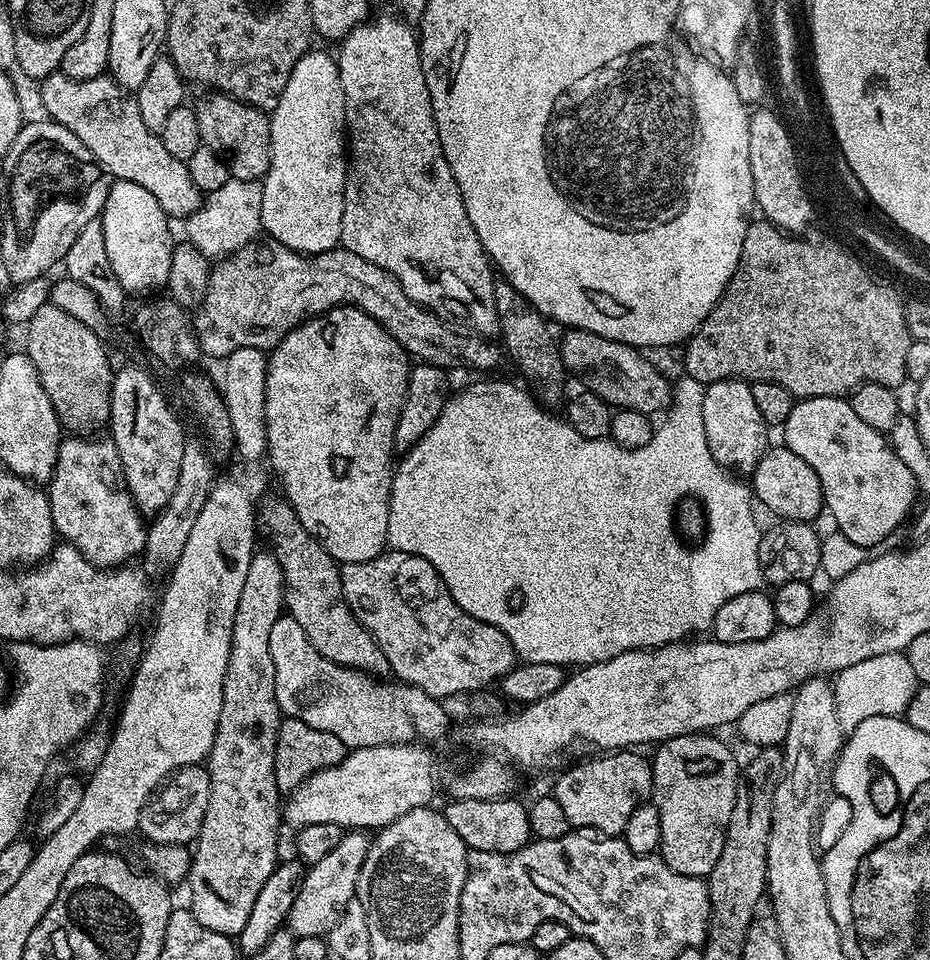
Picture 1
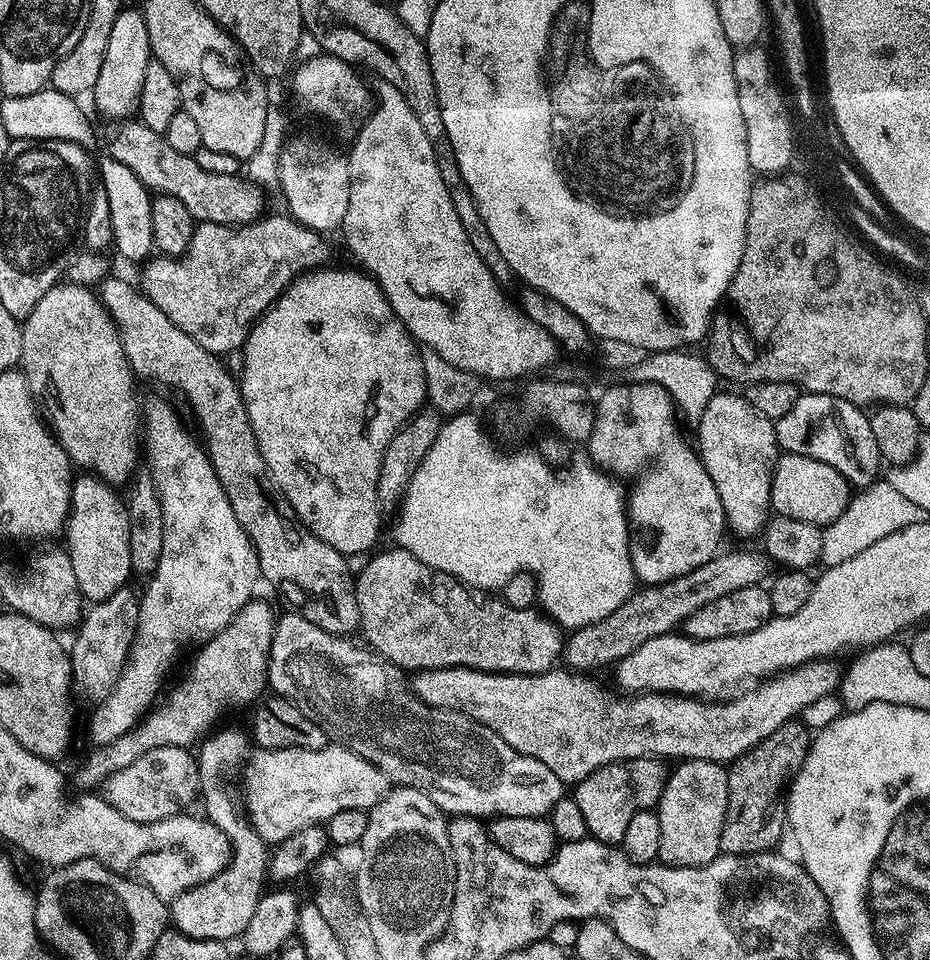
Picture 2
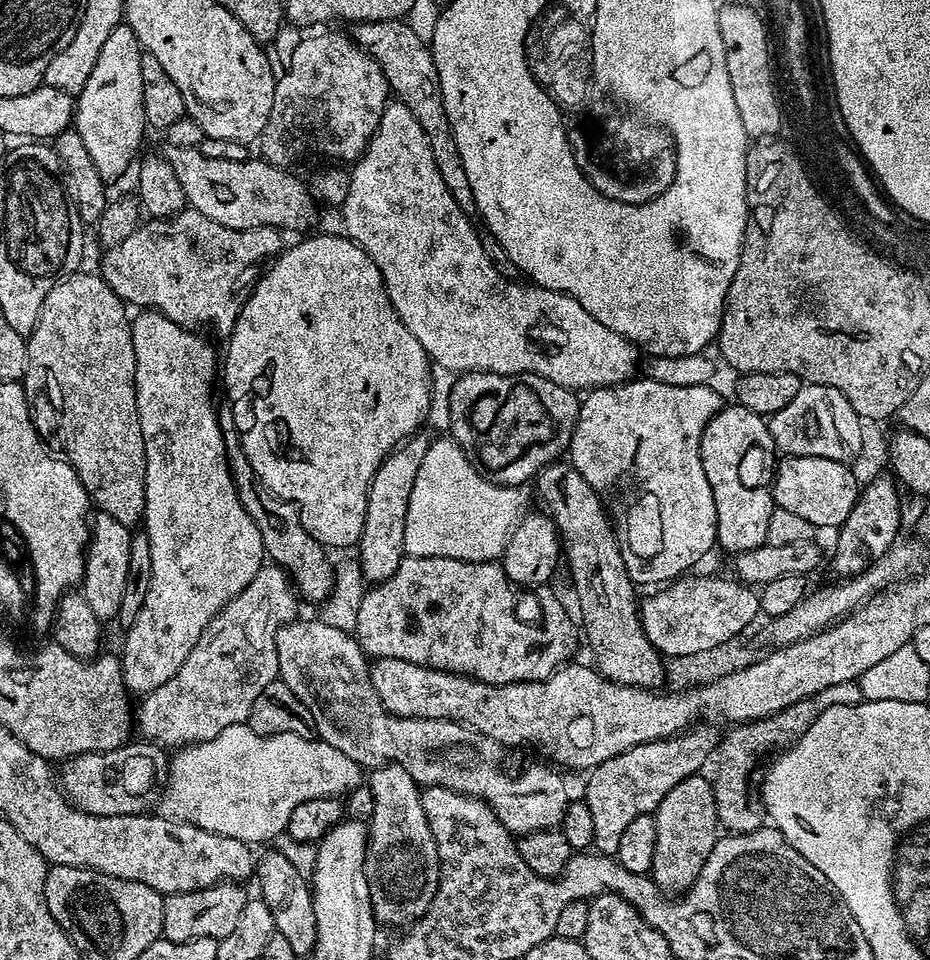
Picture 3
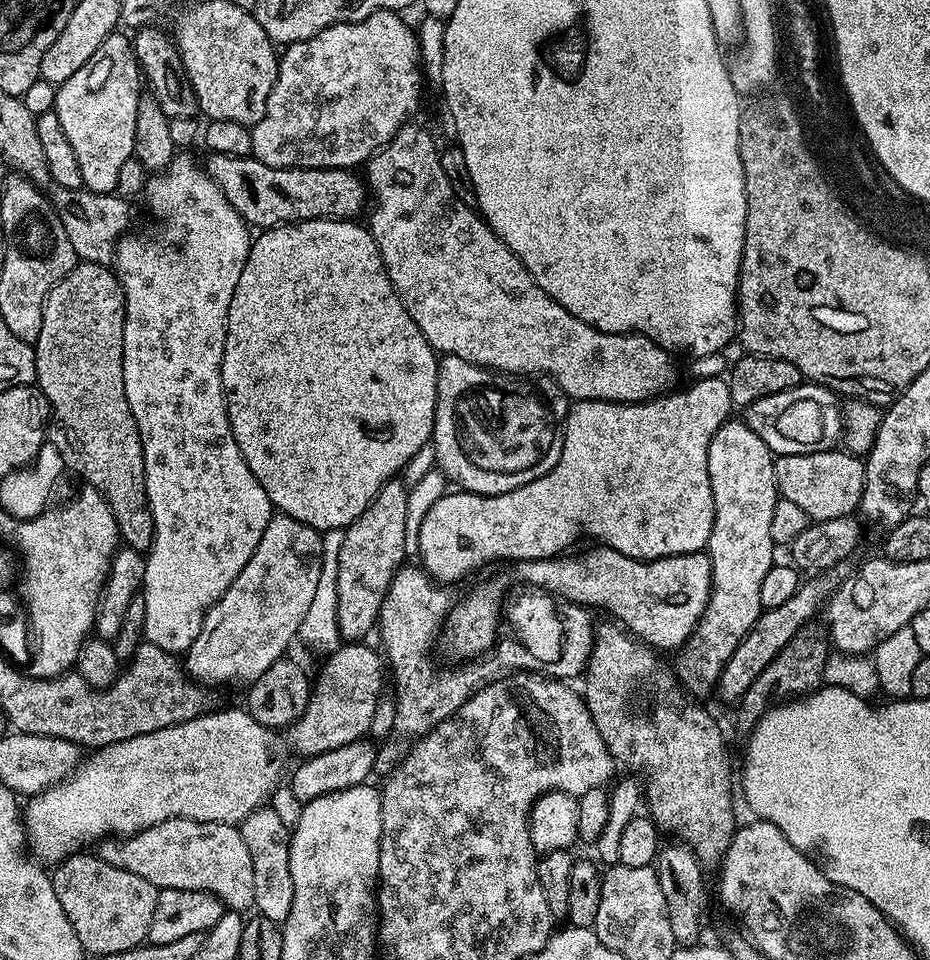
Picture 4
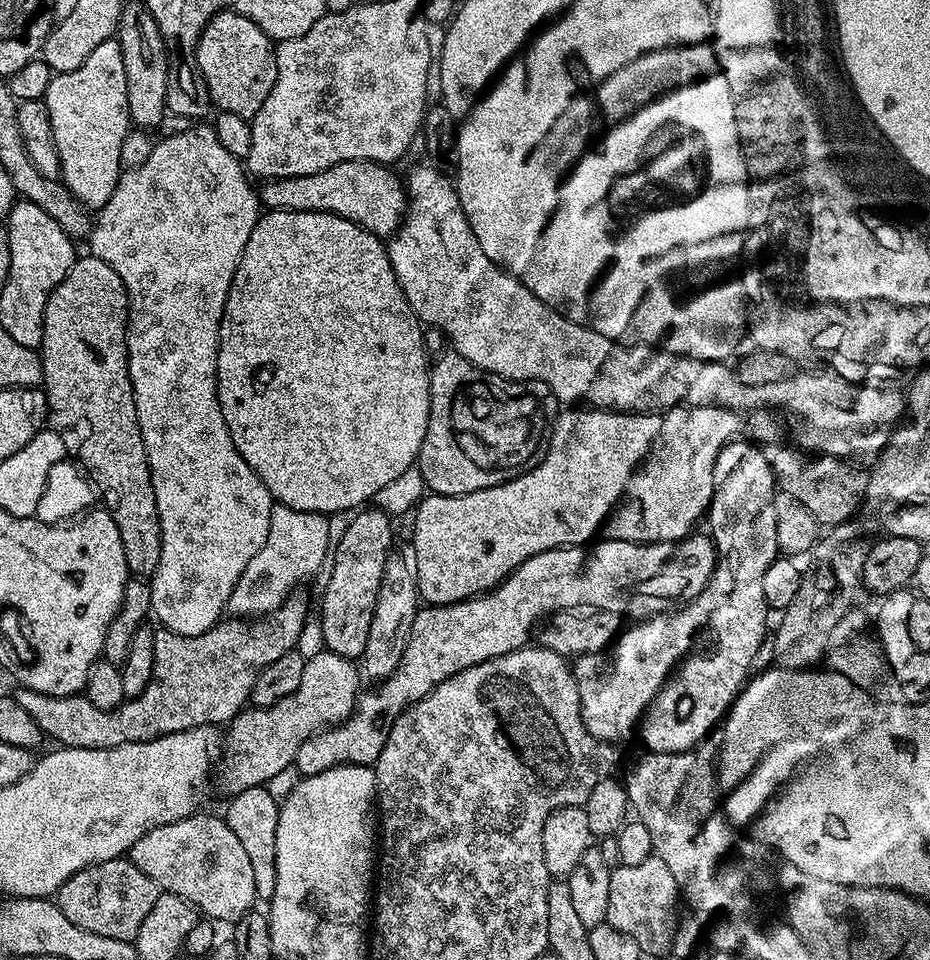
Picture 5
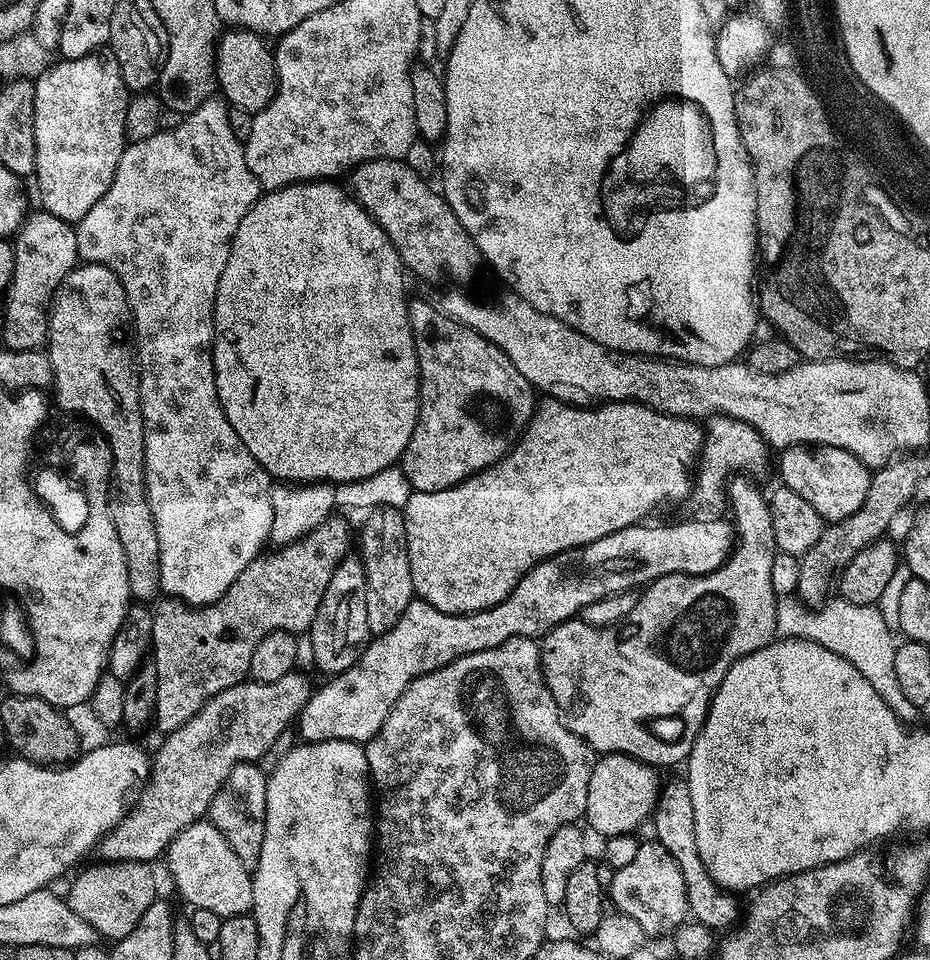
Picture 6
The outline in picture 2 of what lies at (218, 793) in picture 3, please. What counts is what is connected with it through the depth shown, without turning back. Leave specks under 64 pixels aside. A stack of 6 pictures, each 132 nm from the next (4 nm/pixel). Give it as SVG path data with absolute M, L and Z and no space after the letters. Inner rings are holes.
M335 742L318 750L260 750L253 757L250 772L251 768L252 792L246 808L253 828L269 846L281 844L298 830L323 825L338 810L371 810L390 791L389 776L381 768Z

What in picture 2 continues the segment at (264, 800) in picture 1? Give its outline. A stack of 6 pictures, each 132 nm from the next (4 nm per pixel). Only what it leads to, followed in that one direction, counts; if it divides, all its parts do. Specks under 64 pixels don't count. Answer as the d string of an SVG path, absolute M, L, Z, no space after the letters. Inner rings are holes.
M224 728L221 732L215 732L213 731L199 745L200 752L198 751L196 756L202 804L204 800L202 812L214 826L218 826L218 830L222 830L222 834L226 834L232 847L232 860L222 871L214 874L210 882L202 882L183 892L177 900L171 901L170 920L175 931L182 932L190 938L232 942L235 936L236 939L243 937L246 926L250 926L250 918L254 918L254 910L265 891L270 848L253 828L251 819L246 815L241 801L240 804L236 801L236 792L232 789L236 775L243 768L245 771L250 760L249 733L245 729L243 732L240 728Z

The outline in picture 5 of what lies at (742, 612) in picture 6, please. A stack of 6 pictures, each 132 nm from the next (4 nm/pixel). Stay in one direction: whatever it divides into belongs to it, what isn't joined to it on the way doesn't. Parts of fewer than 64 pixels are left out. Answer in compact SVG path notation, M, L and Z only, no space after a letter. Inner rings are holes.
M737 438L724 445L724 449L718 454L716 465L714 466L714 494L712 495L712 507L706 513L706 524L713 528L713 533L720 532L718 536L718 547L716 550L716 569L712 572L712 577L708 579L708 584L697 596L691 600L681 603L677 612L664 612L661 616L655 614L641 619L633 628L625 627L617 635L614 643L605 652L590 652L586 656L575 657L571 665L572 675L576 678L578 686L578 698L580 699L580 714L586 730L595 740L607 742L609 745L616 744L619 740L628 740L636 732L636 727L641 728L640 736L644 739L644 748L650 752L691 752L697 744L705 739L704 736L712 727L719 725L724 717L728 715L728 709L731 708L733 700L739 694L749 679L753 671L752 663L756 660L756 655L760 652L760 647L764 644L764 635L769 635L770 624L768 628L768 615L770 609L766 602L766 594L762 594L762 577L766 575L766 569L770 562L774 562L780 547L778 546L778 529L774 519L774 498L778 491L776 483L776 473L772 471L771 459L759 452L755 443L747 439ZM748 443L748 444L747 444ZM756 447L756 448L755 448ZM716 531L716 532L715 532ZM628 628L628 629L627 629ZM752 668L752 669L751 669ZM749 671L749 672L748 672ZM681 712L684 720L679 720L676 715ZM609 740L609 741L608 741ZM612 743L612 744L611 744Z

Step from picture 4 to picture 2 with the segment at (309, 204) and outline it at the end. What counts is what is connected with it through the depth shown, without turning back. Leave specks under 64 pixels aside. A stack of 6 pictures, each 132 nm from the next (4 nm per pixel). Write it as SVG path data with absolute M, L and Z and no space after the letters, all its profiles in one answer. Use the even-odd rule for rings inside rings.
M128 118L121 124L124 125L113 134L106 148L107 155L132 170L153 193L173 196L182 202L196 221L239 226L250 224L261 215L259 191L239 175L206 174L206 170L198 166L195 156L178 154L163 134L150 130L150 126L141 124L139 119Z

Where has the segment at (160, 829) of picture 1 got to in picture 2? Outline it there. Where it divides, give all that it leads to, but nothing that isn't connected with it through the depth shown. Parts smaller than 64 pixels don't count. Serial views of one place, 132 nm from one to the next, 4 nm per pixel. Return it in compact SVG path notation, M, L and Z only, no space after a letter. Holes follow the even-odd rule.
M158 746L154 750L146 750L146 754L142 754L142 758L130 762L130 766L126 766L126 770L117 772L111 780L107 781L107 799L126 818L143 824L162 822L171 816L187 813L191 809L188 807L195 800L197 803L200 796L200 775L196 765L196 756L190 753L188 748L179 748L178 746Z

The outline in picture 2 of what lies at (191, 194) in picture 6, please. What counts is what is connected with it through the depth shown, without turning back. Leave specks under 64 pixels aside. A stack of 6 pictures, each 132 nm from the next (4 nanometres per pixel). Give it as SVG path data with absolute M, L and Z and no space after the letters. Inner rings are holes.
M160 404L150 409L148 416L146 412L146 444L148 440L148 456L152 462L150 475L156 483L164 511L162 554L151 575L152 582L140 599L140 621L130 662L124 667L122 678L112 693L95 707L97 709L88 724L88 736L96 746L114 742L133 731L145 715L144 710L155 698L164 671L171 664L181 640L190 636L215 636L249 604L256 583L262 580L258 554L252 549L246 530L242 530L238 518L234 518L234 510L230 510L230 498L226 498L226 490L222 490L218 474L214 474L214 468L210 466L201 443L193 436L180 425L175 412L166 405Z

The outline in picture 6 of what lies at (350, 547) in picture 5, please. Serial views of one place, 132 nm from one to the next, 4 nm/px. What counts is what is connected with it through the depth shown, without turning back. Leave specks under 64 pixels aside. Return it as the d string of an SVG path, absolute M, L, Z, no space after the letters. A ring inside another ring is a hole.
M349 554L338 562L338 570L334 570L330 586L326 586L326 594L322 594L322 606L318 606L318 614L314 614L310 635L314 642L315 667L328 672L324 674L345 672L358 662L370 639L366 622L366 570L359 555Z

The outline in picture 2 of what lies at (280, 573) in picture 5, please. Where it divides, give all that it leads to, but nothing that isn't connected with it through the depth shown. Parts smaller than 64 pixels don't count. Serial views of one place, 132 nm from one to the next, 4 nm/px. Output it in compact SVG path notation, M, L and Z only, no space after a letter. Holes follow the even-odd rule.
M249 602L225 628L205 643L208 645L201 650L192 666L188 688L174 691L162 714L150 714L127 736L92 750L94 752L88 761L76 772L76 784L82 788L80 790L99 789L96 787L100 783L101 787L117 772L126 770L126 766L142 758L146 750L154 750L158 746L188 748L192 743L195 745L213 727L211 724L219 718L223 708L231 704L246 704L252 699L255 701L261 695L259 692L265 691L268 683L268 655L277 617L272 616L270 605L256 603ZM107 756L116 756L116 760L107 760Z

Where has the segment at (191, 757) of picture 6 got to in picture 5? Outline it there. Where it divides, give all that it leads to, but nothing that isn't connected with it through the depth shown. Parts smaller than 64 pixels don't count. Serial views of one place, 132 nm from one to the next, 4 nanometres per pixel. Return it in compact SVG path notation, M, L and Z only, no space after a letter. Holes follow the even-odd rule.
M323 650L316 656L307 657L302 670L302 680L298 682L298 688L292 694L265 708L245 707L227 722L228 733L224 736L224 765L220 768L221 786L232 788L233 793L247 788L259 788L276 774L291 769L298 754L298 746L302 746L302 742L306 742L325 726L342 723L352 712L362 688L360 680L362 681L362 676L357 665L338 654Z

